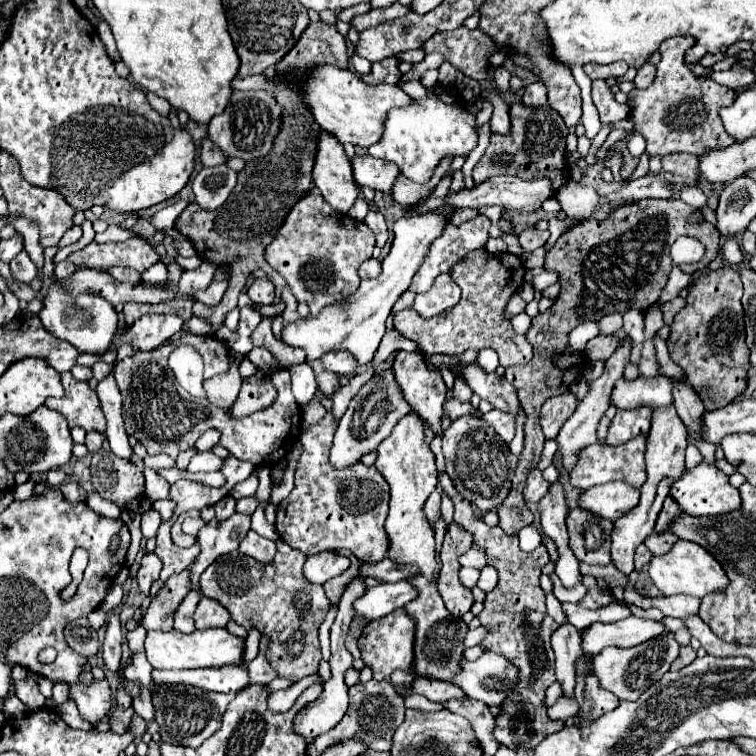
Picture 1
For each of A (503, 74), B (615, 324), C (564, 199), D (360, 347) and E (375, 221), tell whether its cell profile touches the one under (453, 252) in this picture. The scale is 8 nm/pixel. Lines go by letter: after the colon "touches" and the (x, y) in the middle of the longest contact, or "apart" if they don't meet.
A: apart
B: apart
C: apart
D: touches (425, 253)
E: apart

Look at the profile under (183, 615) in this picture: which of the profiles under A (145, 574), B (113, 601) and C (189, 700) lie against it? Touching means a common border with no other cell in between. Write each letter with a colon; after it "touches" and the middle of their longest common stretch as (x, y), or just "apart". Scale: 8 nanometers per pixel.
A: apart
B: apart
C: apart

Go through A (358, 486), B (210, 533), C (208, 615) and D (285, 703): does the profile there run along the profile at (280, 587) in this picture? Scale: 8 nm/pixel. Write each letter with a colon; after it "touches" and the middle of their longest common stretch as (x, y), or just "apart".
A: touches (293, 547)
B: touches (212, 562)
C: touches (220, 603)
D: touches (306, 676)

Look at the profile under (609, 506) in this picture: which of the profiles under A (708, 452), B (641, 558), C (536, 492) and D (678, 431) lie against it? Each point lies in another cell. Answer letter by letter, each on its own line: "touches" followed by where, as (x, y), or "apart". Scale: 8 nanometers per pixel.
A: apart
B: apart
C: apart
D: touches (631, 509)

